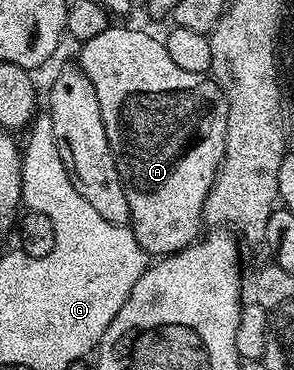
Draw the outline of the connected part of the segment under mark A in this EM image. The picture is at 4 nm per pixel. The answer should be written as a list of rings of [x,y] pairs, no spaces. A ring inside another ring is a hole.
[[[110,26],[103,30],[103,34],[84,41],[80,45],[81,61],[79,67],[87,74],[91,86],[95,86],[95,94],[99,98],[99,110],[103,114],[103,126],[107,130],[107,138],[111,142],[111,150],[117,157],[117,169],[121,175],[121,181],[125,183],[125,193],[127,194],[127,206],[129,207],[129,224],[133,229],[135,238],[139,246],[148,252],[150,257],[164,258],[172,256],[174,252],[182,252],[190,244],[198,239],[203,228],[203,217],[205,215],[205,203],[207,194],[217,177],[217,171],[223,158],[223,150],[227,142],[227,98],[221,92],[221,87],[209,74],[191,74],[187,70],[182,70],[175,61],[167,54],[164,43],[153,36],[148,36],[145,32],[140,32],[137,28],[117,28]]]

